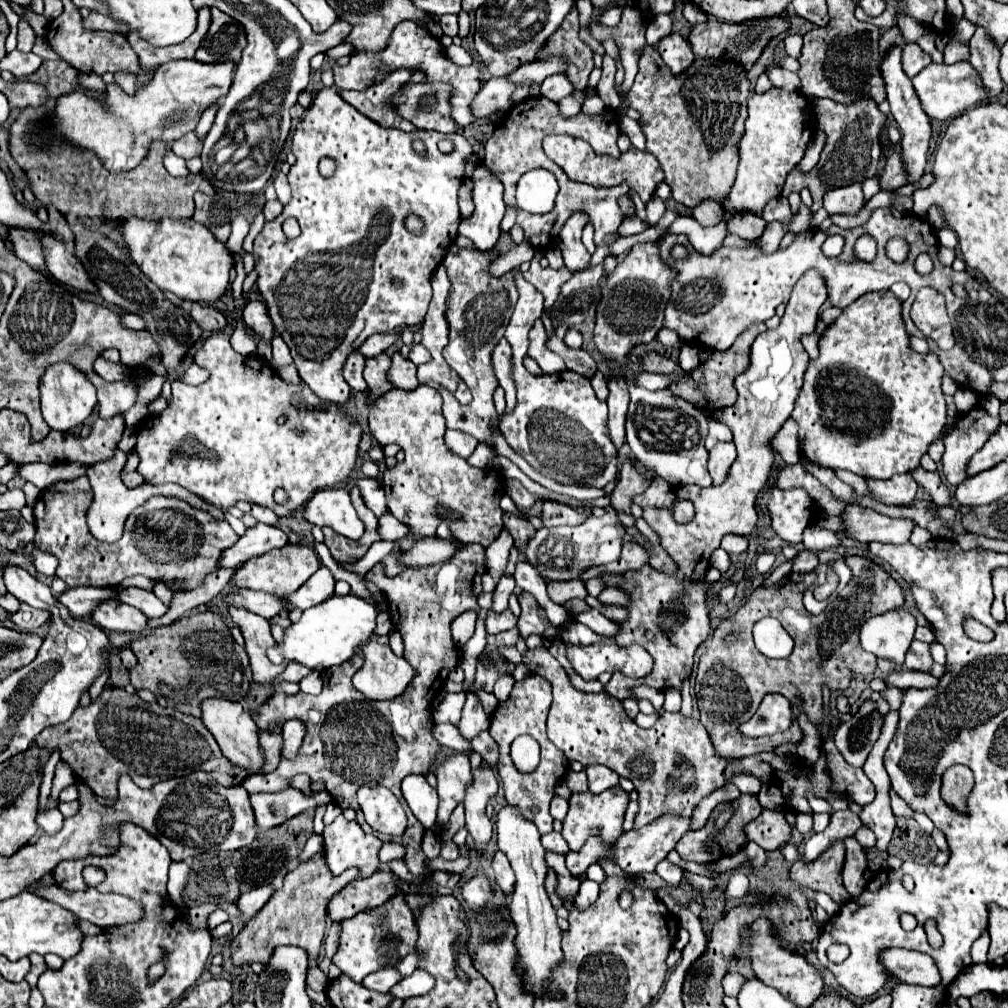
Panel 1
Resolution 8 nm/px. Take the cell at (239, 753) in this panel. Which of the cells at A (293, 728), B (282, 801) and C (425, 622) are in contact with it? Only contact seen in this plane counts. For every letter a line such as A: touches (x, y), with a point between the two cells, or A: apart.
A: apart
B: apart
C: touches (256, 723)

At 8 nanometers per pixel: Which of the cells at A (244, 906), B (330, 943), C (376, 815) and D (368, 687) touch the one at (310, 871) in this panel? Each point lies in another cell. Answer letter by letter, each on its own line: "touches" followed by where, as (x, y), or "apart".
A: touches (261, 907)
B: touches (325, 934)
C: apart
D: apart

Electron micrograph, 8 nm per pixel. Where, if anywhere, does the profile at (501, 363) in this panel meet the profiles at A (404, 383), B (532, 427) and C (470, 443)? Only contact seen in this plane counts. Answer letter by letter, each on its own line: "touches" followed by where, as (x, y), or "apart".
A: apart
B: touches (512, 377)
C: apart

